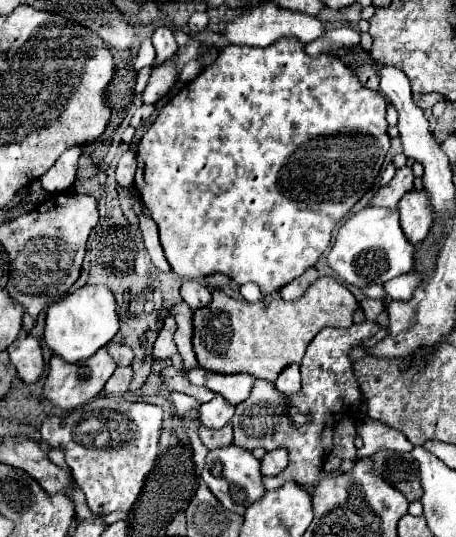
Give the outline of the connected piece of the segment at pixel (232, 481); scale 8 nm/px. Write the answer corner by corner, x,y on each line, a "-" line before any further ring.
229,444
223,448
215,448
207,454
205,460
205,468
203,468
203,480
207,482
209,490
215,494
215,498
231,512
243,514
247,510
247,506
251,506
253,502
257,502
265,490
261,484
261,472
259,472
259,460
255,460
251,456
251,452

